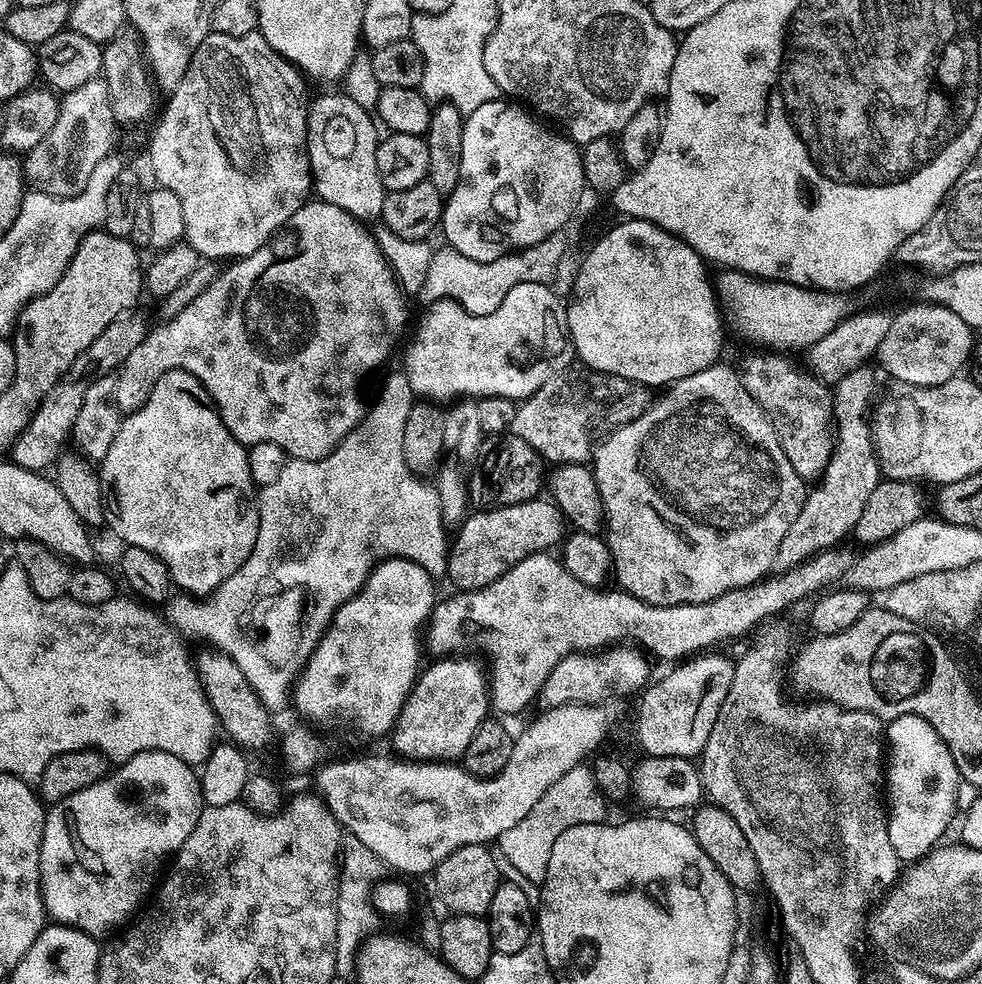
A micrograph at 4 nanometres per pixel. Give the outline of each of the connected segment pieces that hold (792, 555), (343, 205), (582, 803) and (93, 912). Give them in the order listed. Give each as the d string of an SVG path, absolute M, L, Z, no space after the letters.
M867 367L854 370L846 374L834 386L834 435L836 446L832 452L832 458L828 463L827 470L824 471L822 481L815 485L816 488L807 493L804 497L804 505L794 518L790 530L786 530L786 538L782 538L782 546L778 546L776 563L774 565L777 573L791 571L792 568L804 564L812 556L817 556L820 552L825 552L828 548L835 548L841 542L844 535L851 533L855 529L859 515L862 514L862 506L866 506L866 498L874 494L874 486L878 486L882 479L880 463L876 461L876 454L870 439L870 404L868 408L868 371Z
M320 96L311 101L308 110L308 161L312 167L315 195L328 204L346 210L361 222L368 222L371 216L372 219L379 217L386 195L382 178L378 178L376 128L378 129L377 121L370 115L369 109L358 106L358 102L354 102L349 96Z
M579 766L570 769L546 790L538 802L534 803L534 808L523 820L499 836L498 845L501 852L499 855L501 857L504 855L508 859L509 866L517 872L515 875L521 881L529 885L543 885L546 866L550 862L550 850L554 850L558 837L566 830L570 830L570 826L605 823L607 816L604 815L608 812L607 806L609 807L606 797L601 792L591 767Z
M140 752L137 756L131 756L125 764L113 767L101 780L94 782L94 786L86 786L86 790L78 790L78 794L70 794L70 798L62 798L58 803L51 805L44 818L44 833L40 847L40 894L44 900L45 913L57 924L66 924L70 928L77 928L97 938L103 937L102 934L107 928L119 929L127 925L128 915L143 902L144 895L148 891L148 895L153 891L161 875L160 867L163 866L164 859L166 864L169 857L182 846L182 842L190 838L190 830L198 826L198 818L205 807L200 793L197 769L193 765L182 762L182 758L174 758L174 754L169 752Z

